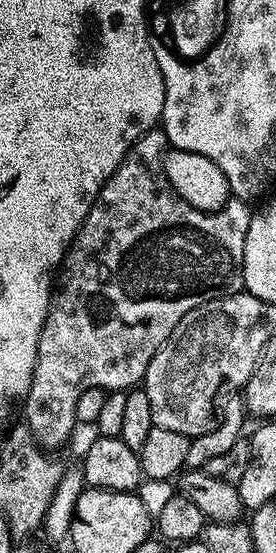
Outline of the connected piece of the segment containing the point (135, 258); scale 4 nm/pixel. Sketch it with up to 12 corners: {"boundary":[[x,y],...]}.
{"boundary":[[161,130],[61,261],[24,423],[136,389],[183,314],[244,289],[250,205],[172,188]]}

